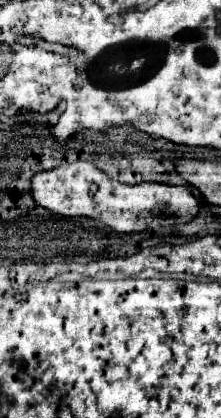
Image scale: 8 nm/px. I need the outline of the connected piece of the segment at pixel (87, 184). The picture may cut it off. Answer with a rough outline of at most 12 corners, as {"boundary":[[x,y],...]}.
{"boundary":[[92,162],[32,176],[30,196],[116,232],[190,222],[184,186],[124,184]]}

